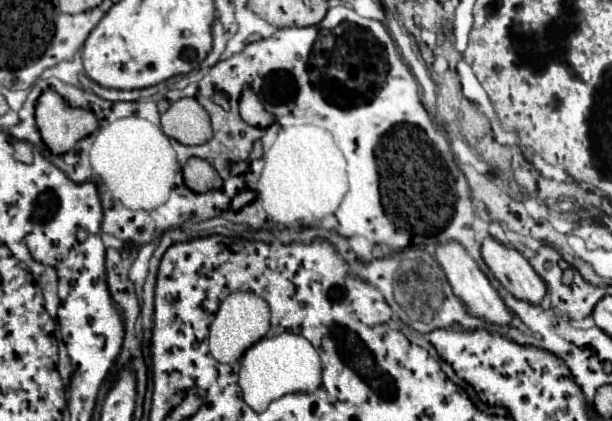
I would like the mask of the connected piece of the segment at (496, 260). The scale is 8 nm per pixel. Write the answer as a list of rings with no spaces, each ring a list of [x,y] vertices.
[[[487,238],[481,250],[485,264],[511,296],[531,304],[541,304],[547,284],[517,250],[507,248],[493,238]]]

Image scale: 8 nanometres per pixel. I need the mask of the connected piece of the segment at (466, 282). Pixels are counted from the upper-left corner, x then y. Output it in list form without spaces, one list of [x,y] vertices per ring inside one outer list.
[[[449,242],[449,244],[439,244],[437,246],[437,252],[435,252],[435,258],[437,262],[441,264],[441,268],[445,270],[447,274],[447,280],[453,288],[453,294],[463,302],[465,310],[471,314],[471,316],[477,316],[477,318],[483,318],[491,324],[497,324],[497,326],[509,326],[513,322],[513,314],[509,312],[509,308],[505,306],[503,298],[497,294],[497,290],[489,284],[487,276],[479,270],[477,262],[463,250],[463,246],[459,246],[459,242]]]

